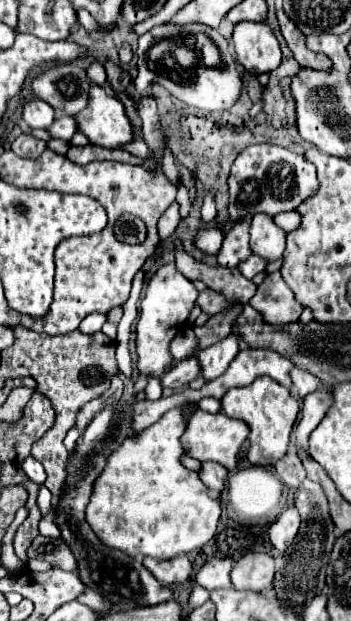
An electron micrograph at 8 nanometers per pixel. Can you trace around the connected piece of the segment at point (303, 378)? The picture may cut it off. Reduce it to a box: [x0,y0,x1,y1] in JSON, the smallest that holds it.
[291,368,321,400]

